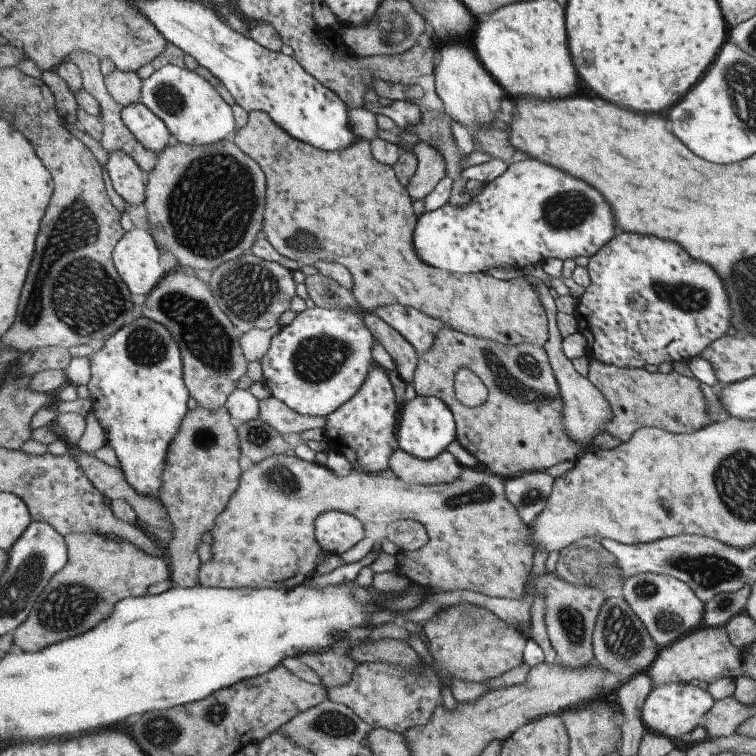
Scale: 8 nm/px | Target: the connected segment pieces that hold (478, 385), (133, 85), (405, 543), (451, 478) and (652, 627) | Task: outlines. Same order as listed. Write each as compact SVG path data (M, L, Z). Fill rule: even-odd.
M468 367L455 374L455 396L468 407L478 407L487 402L489 387Z
M115 68L105 78L109 92L123 108L142 102L144 80L135 72L125 72Z
M399 519L387 524L387 539L394 542L400 551L418 551L429 542L430 536L422 522L415 519Z
M397 449L390 457L390 470L410 485L454 483L464 467L449 450L431 460L413 456L403 449Z
M639 573L627 577L622 584L622 597L659 648L666 647L689 632L702 627L704 603L686 584L675 577L653 573Z

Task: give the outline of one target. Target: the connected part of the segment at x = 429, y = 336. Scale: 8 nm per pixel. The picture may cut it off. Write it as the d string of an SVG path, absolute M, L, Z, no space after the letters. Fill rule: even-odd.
M400 304L379 307L374 314L396 328L421 355L433 346L437 333L446 325L416 308Z

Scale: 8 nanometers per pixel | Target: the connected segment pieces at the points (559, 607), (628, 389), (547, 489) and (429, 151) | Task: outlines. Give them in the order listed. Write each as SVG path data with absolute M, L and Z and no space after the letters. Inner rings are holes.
M547 573L538 579L533 596L541 593L545 598L544 622L550 644L557 654L556 662L568 669L583 669L595 663L594 633L605 597L598 588L565 581L559 580L559 576L556 578L553 573Z
M587 355L589 362L588 377L607 401L611 418L604 424L602 432L607 432L621 443L632 438L643 427L655 427L670 433L692 433L709 422L705 409L705 399L695 377L687 377L670 371L667 374L648 372L641 368L623 367L602 363Z
M544 470L529 471L507 480L506 495L516 504L522 519L533 525L547 508L555 484L556 478Z
M421 141L412 153L418 158L418 169L407 188L416 204L435 190L447 176L448 168L444 154L428 142Z

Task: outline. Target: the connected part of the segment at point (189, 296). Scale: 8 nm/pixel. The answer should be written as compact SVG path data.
M174 269L166 273L159 284L141 299L141 302L142 316L160 322L168 332L173 334L173 338L181 350L181 358L184 360L184 379L190 390L190 396L199 405L208 409L218 409L225 405L233 392L237 390L237 386L239 386L237 382L247 374L249 364L240 341L243 332L221 310L209 283L199 280L193 272Z

